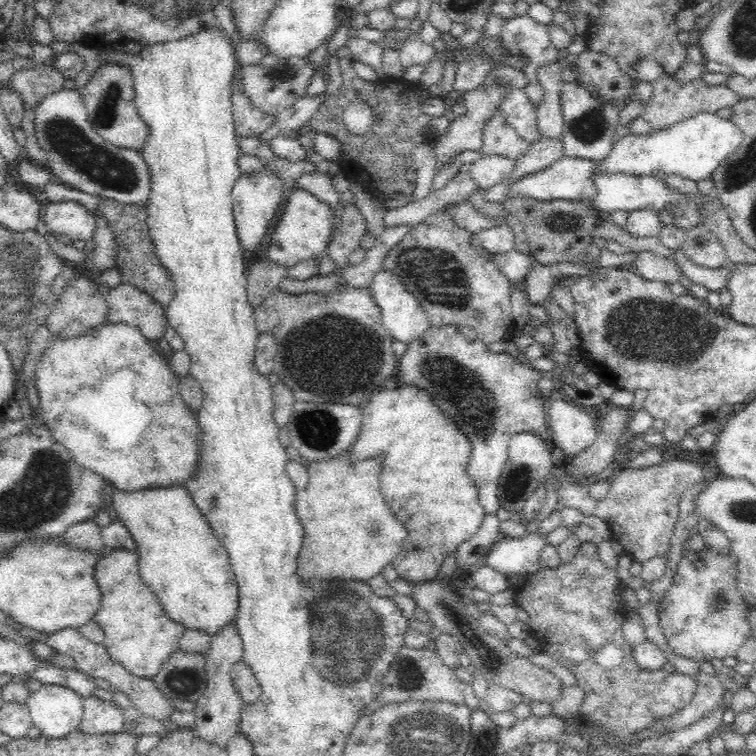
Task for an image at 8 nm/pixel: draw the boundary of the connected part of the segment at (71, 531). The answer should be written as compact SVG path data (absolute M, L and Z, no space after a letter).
M93 519L71 526L58 539L72 548L90 550L92 554L101 554L104 550L101 526Z

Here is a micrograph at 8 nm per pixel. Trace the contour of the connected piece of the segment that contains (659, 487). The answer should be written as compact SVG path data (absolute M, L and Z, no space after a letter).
M673 459L669 462L662 462L659 465L651 466L645 469L630 469L625 464L619 467L611 478L609 495L605 500L580 500L578 510L586 516L598 516L604 518L612 536L618 540L627 554L633 561L645 563L652 557L660 557L666 561L670 553L671 538L674 534L674 526L678 522L678 508L681 502L681 497L686 490L689 490L694 485L706 482L704 478L704 468L686 460Z

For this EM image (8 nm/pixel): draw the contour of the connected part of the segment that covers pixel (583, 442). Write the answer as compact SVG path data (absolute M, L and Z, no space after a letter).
M562 397L549 398L546 409L549 442L557 449L559 456L577 457L594 444L598 423L585 411L576 408Z

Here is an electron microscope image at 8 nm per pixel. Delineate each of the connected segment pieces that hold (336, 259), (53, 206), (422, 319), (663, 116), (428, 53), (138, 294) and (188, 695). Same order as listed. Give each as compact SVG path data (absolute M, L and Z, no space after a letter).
M355 204L344 206L339 224L340 227L336 230L334 240L327 250L327 256L338 269L335 274L342 272L343 266L349 265L349 257L367 234L367 222Z
M59 202L43 204L42 219L50 233L63 234L71 241L82 241L91 247L94 240L95 216L80 203Z
M378 272L369 292L380 307L383 327L393 340L410 344L431 326L426 311L392 272Z
M668 72L668 75L660 77L652 84L653 99L645 108L642 118L650 123L653 130L664 130L674 126L676 123L682 122L687 118L692 118L700 113L714 114L721 108L729 108L732 104L736 104L741 98L734 95L726 85L708 86L699 79L680 85L676 83L674 77Z
M409 33L403 36L402 42L397 48L398 59L402 63L402 67L407 69L414 65L428 64L428 60L435 59L437 61L444 61L445 55L437 53L431 44L426 44L420 39L419 33Z
M122 283L108 292L106 300L108 322L135 326L151 342L164 338L170 328L165 308L134 286Z
M175 652L153 678L158 690L167 699L198 704L206 694L207 672L205 653Z

